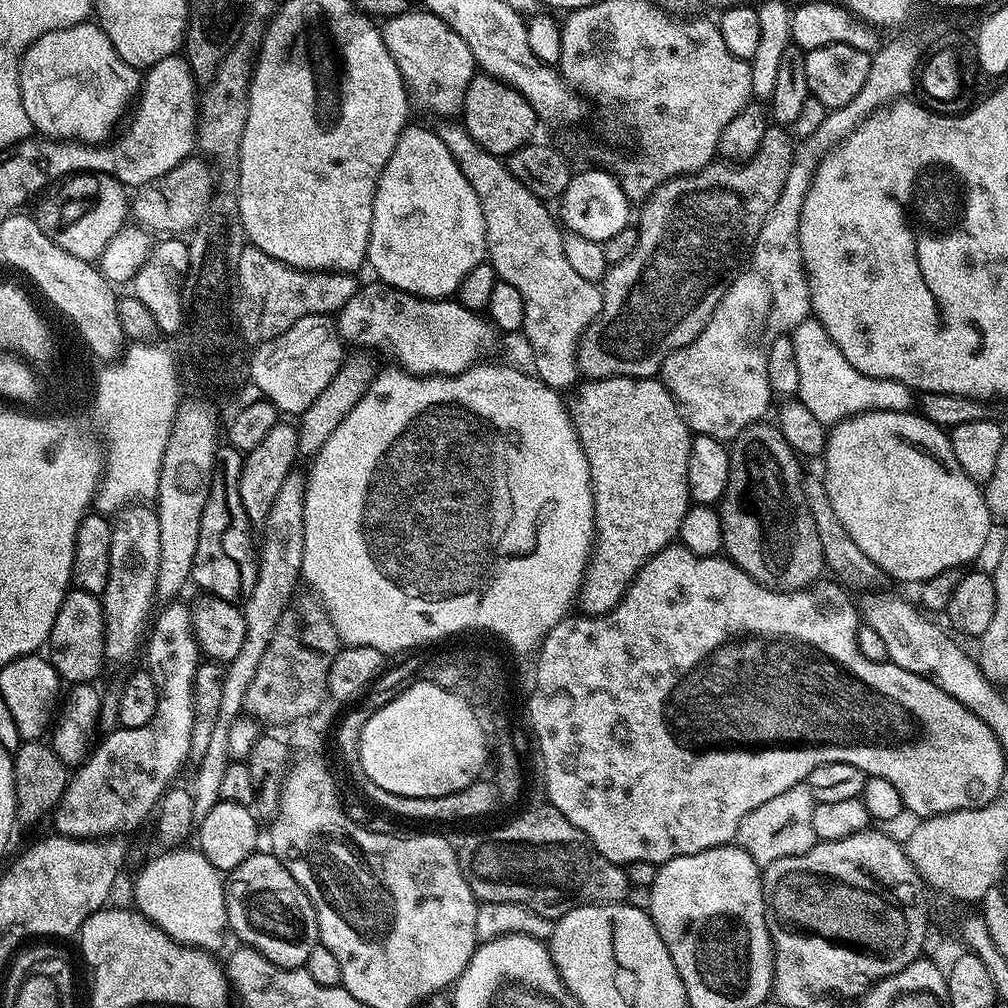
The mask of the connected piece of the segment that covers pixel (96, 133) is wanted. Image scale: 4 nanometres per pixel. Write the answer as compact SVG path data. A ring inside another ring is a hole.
M96 22L42 34L20 63L20 93L26 118L41 137L54 140L103 145L117 131L116 123L124 111L133 107L141 87L141 73L120 57Z

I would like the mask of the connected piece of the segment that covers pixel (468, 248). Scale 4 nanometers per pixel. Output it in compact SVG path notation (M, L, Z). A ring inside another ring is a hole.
M405 127L376 183L366 264L376 271L375 279L379 283L427 300L443 300L459 293L462 278L466 278L474 266L485 263L486 222L478 194L474 194L474 186L466 182L466 174L462 174L450 150L446 150L446 142L442 142L435 131L412 127Z

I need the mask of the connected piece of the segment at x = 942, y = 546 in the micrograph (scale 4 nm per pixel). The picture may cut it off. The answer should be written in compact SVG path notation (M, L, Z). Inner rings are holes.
M915 411L859 412L856 416L849 416L848 419L831 425L824 441L823 460L824 489L830 498L830 506L834 506L834 514L838 514L838 522L842 522L842 526L846 526L846 534L854 542L854 546L858 546L858 550L862 550L862 554L866 554L866 558L870 558L870 562L874 562L874 566L881 568L885 577L892 579L893 576L896 580L923 582L934 578L934 574L942 574L951 568L963 569L968 566L964 564L970 563L987 546L988 531L994 527L994 521L984 501L981 485L974 483L966 474L966 470L962 470L962 466L958 466L958 458L954 458L949 433Z

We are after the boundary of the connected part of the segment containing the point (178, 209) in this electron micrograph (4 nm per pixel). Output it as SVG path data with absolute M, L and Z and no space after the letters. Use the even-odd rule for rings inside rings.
M193 154L174 166L174 170L170 170L170 174L161 180L155 180L153 184L139 189L137 196L140 197L137 200L135 197L130 208L135 223L154 234L188 234L195 230L203 222L217 187L216 180L212 177L212 168L207 163L211 164L207 159Z

